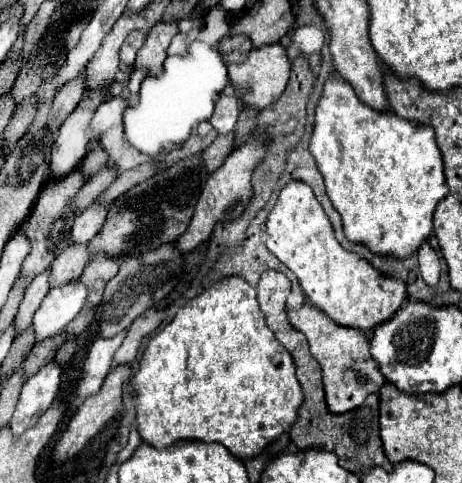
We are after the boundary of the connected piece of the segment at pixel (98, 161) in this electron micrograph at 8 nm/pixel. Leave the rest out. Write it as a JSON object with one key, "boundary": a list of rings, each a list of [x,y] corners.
{"boundary":[[[96,147],[94,151],[90,151],[90,153],[84,157],[84,161],[80,163],[80,169],[82,169],[84,177],[90,179],[92,175],[96,175],[96,173],[104,167],[106,161],[108,161],[108,153],[106,153],[102,147]]]}

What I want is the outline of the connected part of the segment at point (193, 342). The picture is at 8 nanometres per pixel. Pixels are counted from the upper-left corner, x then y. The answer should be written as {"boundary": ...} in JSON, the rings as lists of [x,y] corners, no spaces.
{"boundary":[[[230,275],[196,295],[176,317],[158,331],[146,345],[140,367],[130,379],[136,405],[136,421],[140,437],[156,449],[174,445],[180,439],[222,443],[238,459],[258,455],[270,441],[296,421],[296,409],[304,395],[294,375],[294,361],[288,349],[280,345],[272,329],[264,321],[256,289],[240,275]]]}

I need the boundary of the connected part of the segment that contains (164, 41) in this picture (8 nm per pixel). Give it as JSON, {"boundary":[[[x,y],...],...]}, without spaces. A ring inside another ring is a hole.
{"boundary":[[[156,23],[148,33],[146,45],[138,51],[132,69],[146,69],[152,75],[160,75],[162,63],[166,59],[166,49],[176,33],[178,33],[178,23]]]}

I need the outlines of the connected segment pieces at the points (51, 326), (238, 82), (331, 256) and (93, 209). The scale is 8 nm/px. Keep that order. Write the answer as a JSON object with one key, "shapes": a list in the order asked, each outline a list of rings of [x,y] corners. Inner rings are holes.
{"shapes":[[[[80,281],[48,291],[42,305],[34,313],[32,327],[36,341],[44,341],[60,333],[60,329],[64,329],[82,311],[86,295],[88,291],[84,285],[80,285]]],[[[274,43],[274,45],[264,45],[260,49],[252,49],[250,55],[246,57],[244,63],[234,63],[234,65],[228,65],[228,79],[230,79],[230,85],[234,89],[240,89],[240,87],[246,87],[248,91],[240,95],[240,101],[242,105],[248,109],[264,109],[266,105],[274,103],[286,83],[288,83],[288,75],[290,75],[290,63],[286,59],[286,51],[280,43]]],[[[288,181],[280,195],[276,205],[272,207],[268,221],[266,221],[266,247],[298,277],[302,291],[306,293],[308,301],[316,305],[320,311],[324,311],[334,323],[344,327],[356,327],[362,331],[374,329],[378,323],[386,321],[400,309],[400,305],[406,301],[406,285],[400,279],[392,279],[388,275],[382,275],[376,271],[364,257],[358,253],[346,251],[334,237],[332,223],[328,221],[322,205],[312,193],[312,187],[304,181]]],[[[90,205],[82,215],[76,217],[72,231],[70,231],[70,243],[68,245],[86,245],[90,237],[94,237],[106,217],[108,207],[106,205]]]]}

